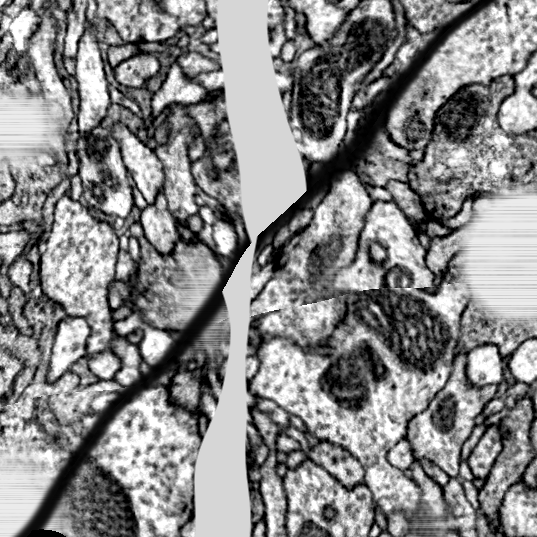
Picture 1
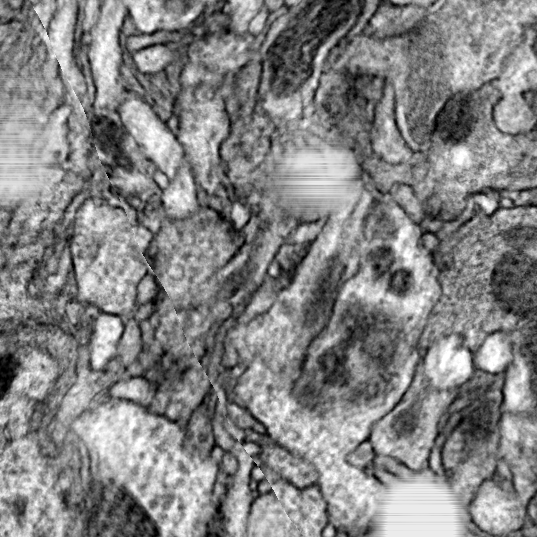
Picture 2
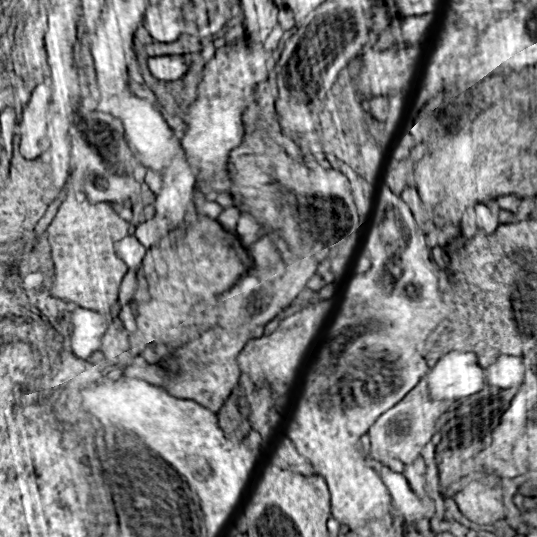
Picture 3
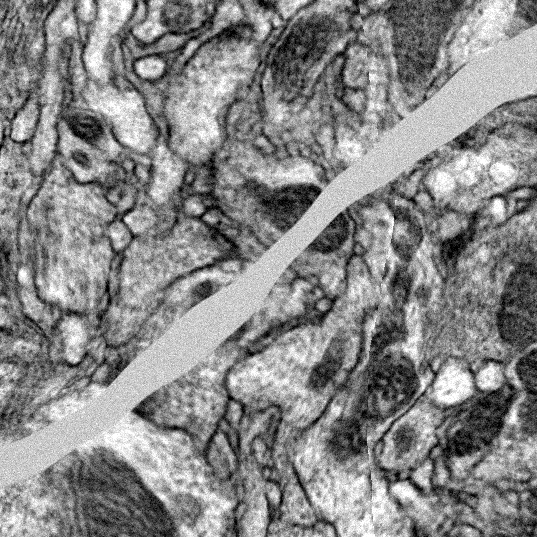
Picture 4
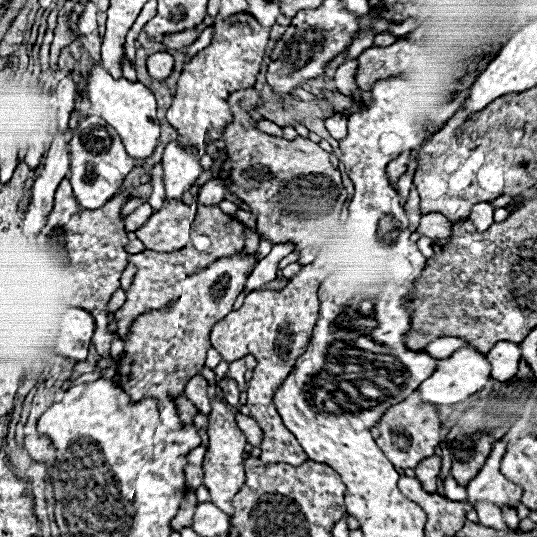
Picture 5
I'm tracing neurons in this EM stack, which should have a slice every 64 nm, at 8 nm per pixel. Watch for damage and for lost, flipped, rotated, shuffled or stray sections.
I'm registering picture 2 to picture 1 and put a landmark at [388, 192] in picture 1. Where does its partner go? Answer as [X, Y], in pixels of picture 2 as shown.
[398, 197]

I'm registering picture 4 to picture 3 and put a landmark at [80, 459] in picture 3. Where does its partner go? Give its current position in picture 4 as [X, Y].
[65, 490]

